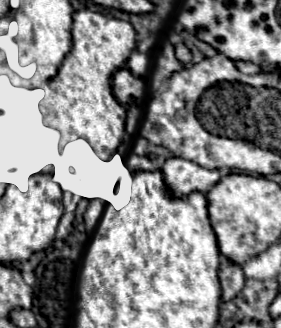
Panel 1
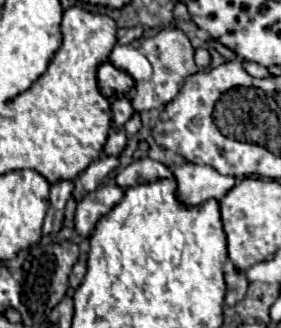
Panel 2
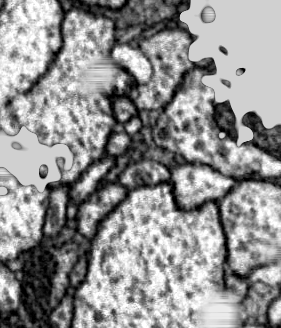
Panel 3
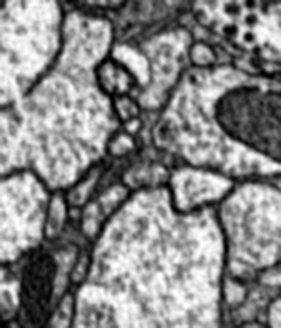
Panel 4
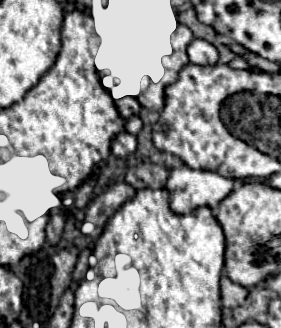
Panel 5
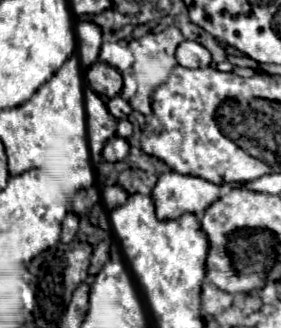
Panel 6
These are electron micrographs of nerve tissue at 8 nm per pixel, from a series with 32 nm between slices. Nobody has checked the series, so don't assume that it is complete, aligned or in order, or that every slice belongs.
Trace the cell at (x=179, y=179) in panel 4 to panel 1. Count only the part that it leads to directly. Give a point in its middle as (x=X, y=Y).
(x=184, y=176)

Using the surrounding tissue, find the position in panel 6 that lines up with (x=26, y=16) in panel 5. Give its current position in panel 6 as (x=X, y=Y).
(x=46, y=9)

